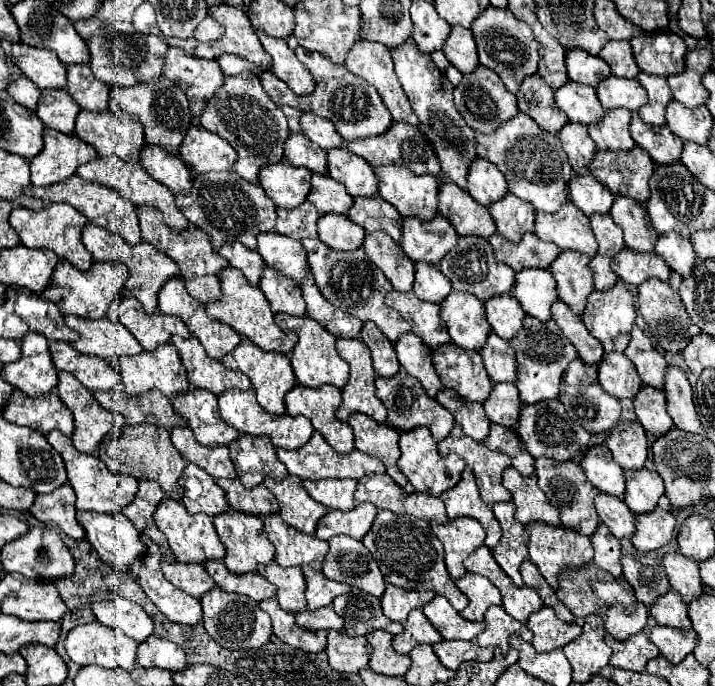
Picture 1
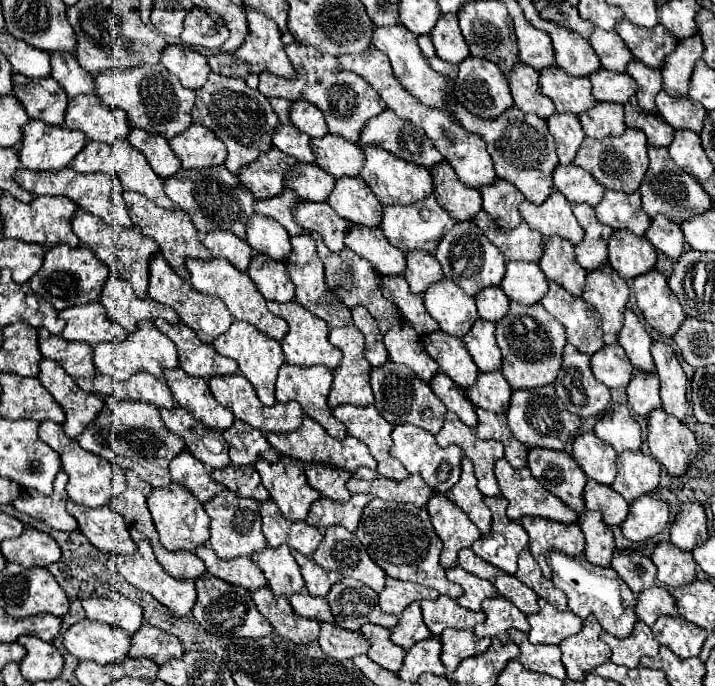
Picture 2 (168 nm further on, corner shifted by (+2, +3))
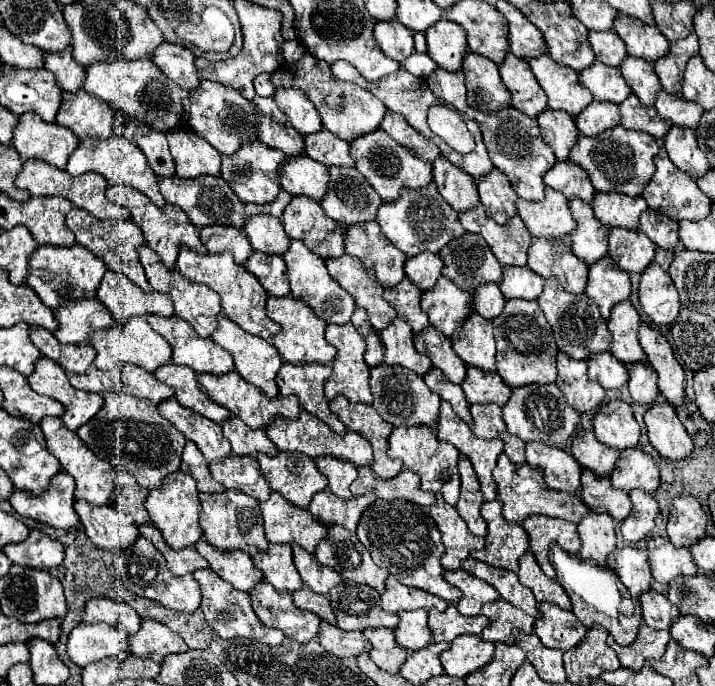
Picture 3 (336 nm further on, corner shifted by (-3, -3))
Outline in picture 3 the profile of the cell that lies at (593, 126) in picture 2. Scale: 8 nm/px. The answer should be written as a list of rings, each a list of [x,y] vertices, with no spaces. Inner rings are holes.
[[[592,100],[586,110],[582,110],[576,118],[576,128],[584,136],[596,136],[598,132],[604,132],[606,128],[614,128],[620,124],[618,106],[614,102],[600,102]]]

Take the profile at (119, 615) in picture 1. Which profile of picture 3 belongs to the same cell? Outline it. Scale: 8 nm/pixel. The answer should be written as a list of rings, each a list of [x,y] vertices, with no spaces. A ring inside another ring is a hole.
[[[90,598],[84,604],[82,622],[106,622],[122,628],[126,634],[136,634],[142,626],[142,618],[132,606],[126,602],[114,602],[110,598]]]

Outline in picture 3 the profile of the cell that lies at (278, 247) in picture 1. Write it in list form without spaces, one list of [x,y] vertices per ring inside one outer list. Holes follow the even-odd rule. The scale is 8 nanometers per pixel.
[[[256,214],[256,216],[246,218],[242,230],[248,236],[252,248],[264,254],[282,256],[282,252],[290,244],[290,238],[284,232],[280,218],[274,218],[270,214]]]

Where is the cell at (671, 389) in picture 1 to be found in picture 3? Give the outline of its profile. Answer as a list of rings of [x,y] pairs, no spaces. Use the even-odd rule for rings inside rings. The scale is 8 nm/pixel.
[[[646,320],[640,322],[638,328],[638,342],[646,354],[646,360],[658,374],[658,390],[672,406],[682,406],[684,402],[684,370],[678,364],[670,342],[660,334],[658,328],[648,324]]]

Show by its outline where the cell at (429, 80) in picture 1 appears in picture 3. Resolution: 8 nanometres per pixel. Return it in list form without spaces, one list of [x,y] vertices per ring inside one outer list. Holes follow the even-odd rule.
[[[380,20],[374,24],[374,36],[378,46],[392,60],[404,60],[414,52],[414,32],[398,20]]]

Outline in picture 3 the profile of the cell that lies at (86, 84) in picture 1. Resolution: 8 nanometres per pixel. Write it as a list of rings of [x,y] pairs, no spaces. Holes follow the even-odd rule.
[[[66,46],[62,52],[46,52],[44,68],[56,76],[56,82],[66,92],[76,92],[82,88],[84,68],[72,58],[72,46]]]

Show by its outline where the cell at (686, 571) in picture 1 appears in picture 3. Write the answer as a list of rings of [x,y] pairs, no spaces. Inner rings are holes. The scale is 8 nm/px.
[[[666,536],[648,538],[648,562],[656,582],[668,584],[674,576],[694,576],[698,568],[690,556],[690,548],[676,548]]]

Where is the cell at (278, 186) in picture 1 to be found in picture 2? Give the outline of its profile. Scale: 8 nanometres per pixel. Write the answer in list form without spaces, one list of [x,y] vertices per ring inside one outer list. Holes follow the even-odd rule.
[[[277,148],[271,152],[261,154],[255,162],[249,166],[243,166],[237,176],[241,178],[241,184],[249,188],[259,200],[281,196],[285,186],[285,174],[297,164],[297,160]]]

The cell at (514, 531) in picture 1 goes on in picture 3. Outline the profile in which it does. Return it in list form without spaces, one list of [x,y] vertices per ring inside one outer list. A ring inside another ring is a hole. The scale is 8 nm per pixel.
[[[484,502],[480,508],[482,518],[486,520],[488,534],[486,534],[486,548],[472,551],[470,556],[486,562],[490,566],[506,568],[516,572],[518,558],[528,550],[528,534],[516,522],[506,522],[502,516],[502,502]]]

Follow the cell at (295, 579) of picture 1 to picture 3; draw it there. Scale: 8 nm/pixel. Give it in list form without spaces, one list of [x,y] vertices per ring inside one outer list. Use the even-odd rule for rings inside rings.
[[[268,544],[266,550],[248,548],[254,564],[264,572],[264,580],[268,580],[276,590],[300,590],[302,578],[292,562],[292,546],[290,544]]]

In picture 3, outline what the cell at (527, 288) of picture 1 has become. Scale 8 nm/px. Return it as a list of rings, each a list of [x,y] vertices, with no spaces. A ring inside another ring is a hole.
[[[504,266],[502,274],[504,278],[500,282],[500,290],[506,300],[510,298],[536,300],[544,288],[544,278],[540,278],[536,272],[530,272],[530,268]]]

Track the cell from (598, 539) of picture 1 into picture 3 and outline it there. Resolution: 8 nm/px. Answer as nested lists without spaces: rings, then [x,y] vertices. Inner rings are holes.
[[[588,512],[580,524],[580,556],[586,560],[594,560],[598,564],[606,562],[606,556],[616,548],[616,534],[614,534],[614,520],[606,514]]]

